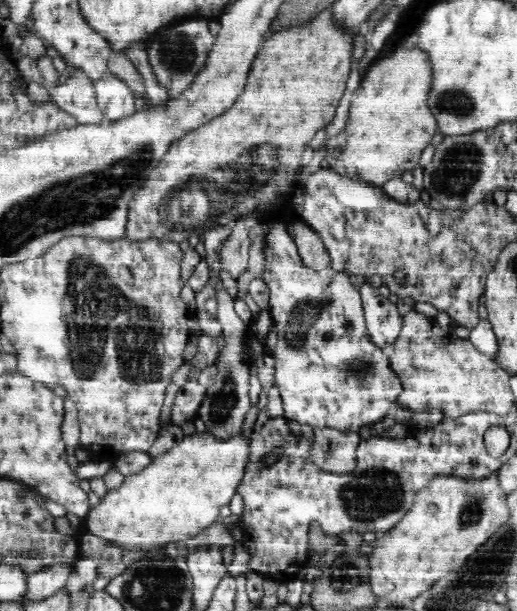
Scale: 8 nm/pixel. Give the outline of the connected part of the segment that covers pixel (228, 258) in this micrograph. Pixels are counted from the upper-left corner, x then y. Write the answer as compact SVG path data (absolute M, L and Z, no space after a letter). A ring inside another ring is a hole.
M237 220L232 224L231 236L221 247L219 264L229 272L231 278L236 279L247 268L251 250L247 229L243 221Z

